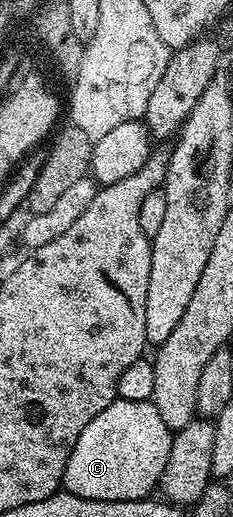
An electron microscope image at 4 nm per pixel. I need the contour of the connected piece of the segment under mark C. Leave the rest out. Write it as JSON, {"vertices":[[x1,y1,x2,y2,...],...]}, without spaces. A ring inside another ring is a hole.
{"vertices":[[117,398,109,406,105,406,105,410,101,410,101,414,97,414,97,418,93,418,93,422,89,422,89,426,85,426,85,430,81,430,81,434,75,439,75,445,69,454,69,462,63,471,62,487,68,492,77,494,77,498,85,498,86,500,146,500,159,487,159,479,165,470,165,464,169,462,172,435,173,429,165,426,165,421,161,419,161,414,157,414,157,406,154,402,151,400,146,400,145,402,129,402,128,400]]}

